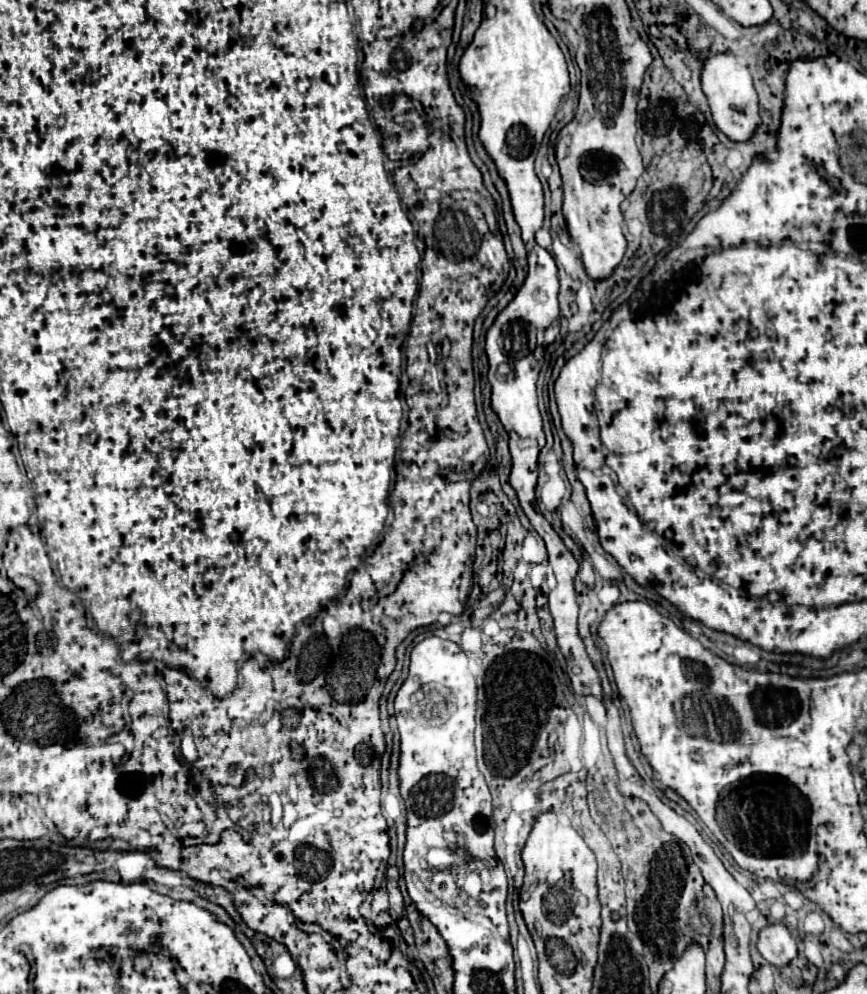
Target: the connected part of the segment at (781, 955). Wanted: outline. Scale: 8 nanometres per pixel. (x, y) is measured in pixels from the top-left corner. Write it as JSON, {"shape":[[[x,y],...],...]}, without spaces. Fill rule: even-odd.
{"shape":[[[771,924],[759,932],[759,954],[773,966],[783,968],[797,956],[797,944],[785,924]]]}

